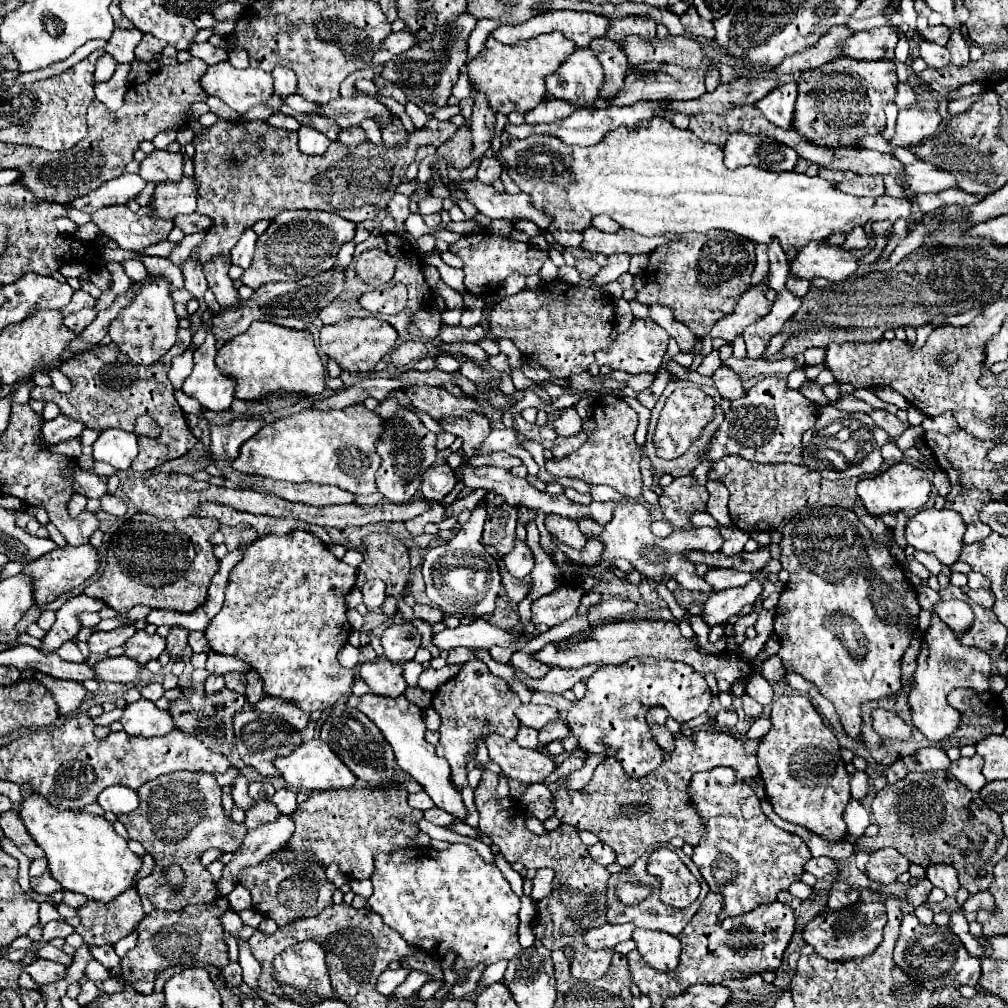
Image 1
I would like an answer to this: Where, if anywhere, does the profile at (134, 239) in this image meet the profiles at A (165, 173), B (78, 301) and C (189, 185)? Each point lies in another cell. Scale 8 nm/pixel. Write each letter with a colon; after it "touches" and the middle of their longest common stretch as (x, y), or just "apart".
A: apart
B: apart
C: touches (160, 218)

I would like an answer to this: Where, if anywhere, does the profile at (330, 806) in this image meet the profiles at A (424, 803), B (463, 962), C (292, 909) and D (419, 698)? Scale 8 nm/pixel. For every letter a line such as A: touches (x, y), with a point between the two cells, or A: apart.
A: touches (410, 805)
B: touches (387, 852)
C: touches (282, 861)
D: apart

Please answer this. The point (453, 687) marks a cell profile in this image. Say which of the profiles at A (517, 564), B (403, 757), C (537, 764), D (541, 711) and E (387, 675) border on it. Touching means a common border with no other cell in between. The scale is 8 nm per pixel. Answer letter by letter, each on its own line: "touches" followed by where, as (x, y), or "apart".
A: apart
B: touches (449, 767)
C: touches (500, 734)
D: touches (515, 714)
E: apart

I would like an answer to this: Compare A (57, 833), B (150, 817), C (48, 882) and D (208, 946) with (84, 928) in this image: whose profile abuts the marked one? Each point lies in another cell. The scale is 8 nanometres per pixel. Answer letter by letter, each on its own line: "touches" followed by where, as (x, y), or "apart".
A: touches (113, 898)
B: touches (137, 892)
C: apart
D: touches (139, 923)

